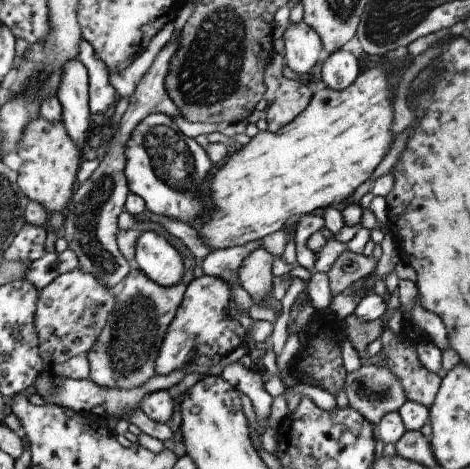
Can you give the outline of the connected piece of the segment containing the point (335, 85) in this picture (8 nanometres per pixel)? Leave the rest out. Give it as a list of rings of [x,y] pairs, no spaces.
[[[336,51],[323,58],[320,78],[326,88],[341,91],[348,88],[360,74],[358,61],[350,52]]]

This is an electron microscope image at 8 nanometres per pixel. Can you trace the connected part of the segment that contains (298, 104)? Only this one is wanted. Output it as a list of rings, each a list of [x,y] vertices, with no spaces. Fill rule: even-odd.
[[[274,52],[263,74],[263,81],[267,86],[263,98],[269,100],[265,117],[267,130],[270,132],[278,132],[291,123],[313,97],[306,85],[284,76],[282,73],[284,65],[285,57]]]

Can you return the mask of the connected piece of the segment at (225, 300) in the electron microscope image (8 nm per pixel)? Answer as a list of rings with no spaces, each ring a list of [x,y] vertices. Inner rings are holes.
[[[202,275],[190,282],[159,348],[155,360],[158,375],[172,371],[185,371],[187,375],[200,370],[202,376],[206,376],[224,356],[244,344],[247,330],[238,319],[228,318],[230,296],[233,296],[231,286],[220,277]]]

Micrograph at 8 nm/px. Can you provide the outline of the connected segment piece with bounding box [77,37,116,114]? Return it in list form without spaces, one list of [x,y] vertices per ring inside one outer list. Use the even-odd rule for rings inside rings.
[[[84,38],[78,45],[77,59],[87,68],[89,76],[89,109],[92,114],[106,112],[114,104],[115,88],[110,84],[109,72],[94,47]]]

